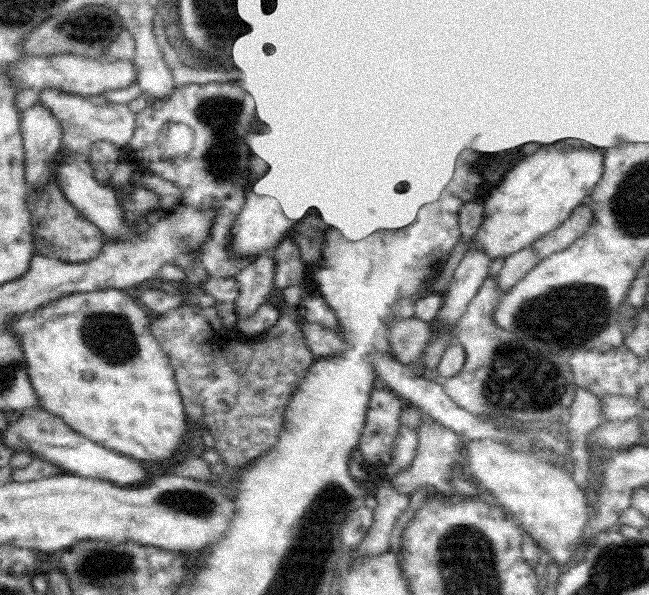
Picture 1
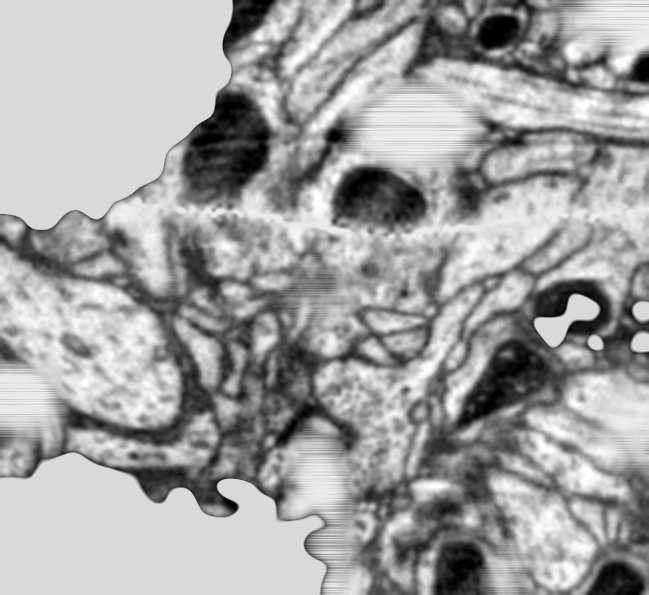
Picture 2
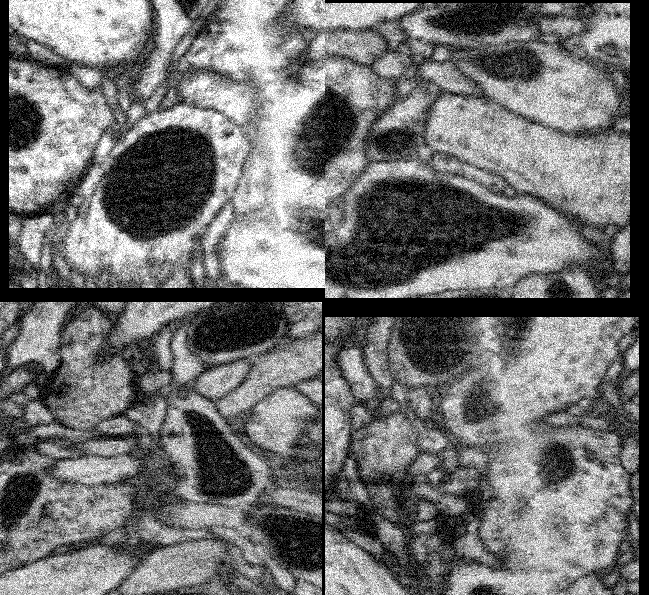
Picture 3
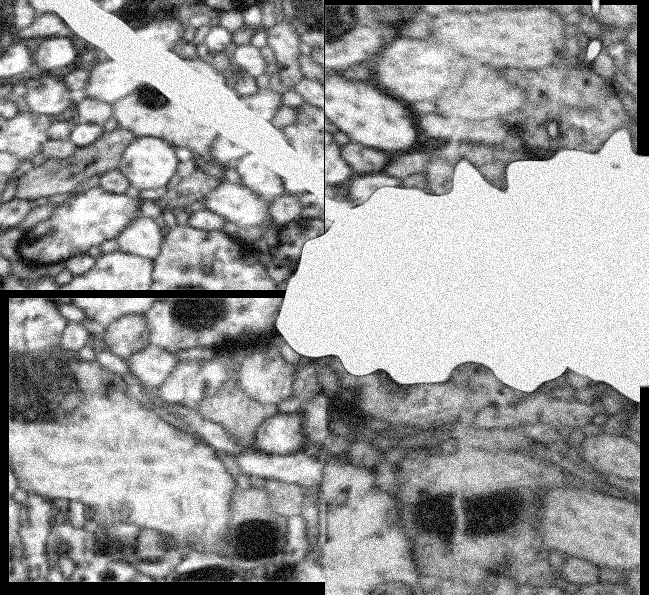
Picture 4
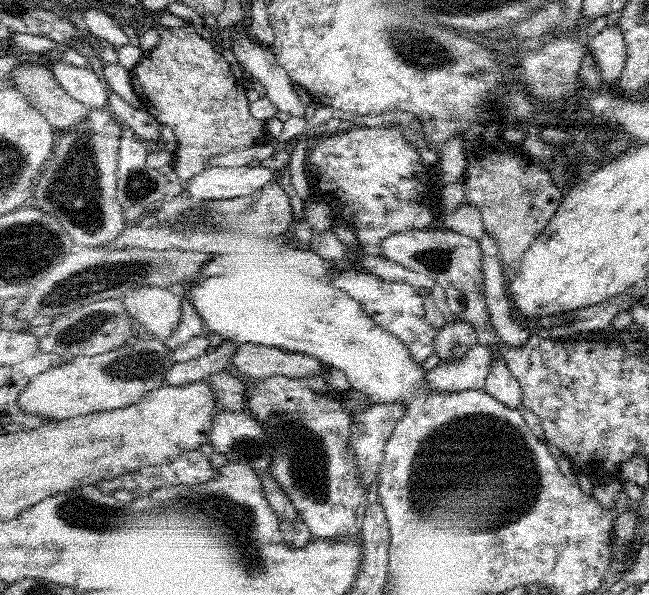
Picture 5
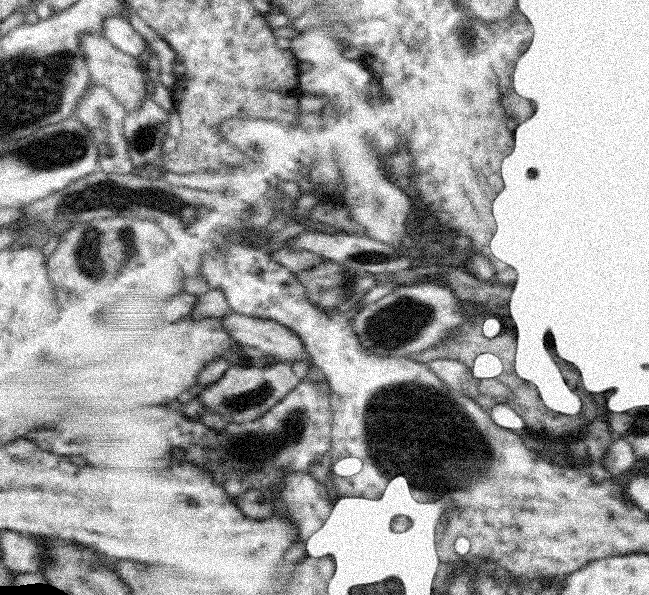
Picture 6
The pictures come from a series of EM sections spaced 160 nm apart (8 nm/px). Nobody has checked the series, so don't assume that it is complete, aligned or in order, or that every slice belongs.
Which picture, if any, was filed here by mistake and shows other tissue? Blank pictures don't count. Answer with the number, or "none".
4

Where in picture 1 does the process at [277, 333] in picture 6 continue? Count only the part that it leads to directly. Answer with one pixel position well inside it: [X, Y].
[410, 338]

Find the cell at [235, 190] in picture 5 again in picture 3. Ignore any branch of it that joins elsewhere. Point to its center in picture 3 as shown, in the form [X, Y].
[88, 470]

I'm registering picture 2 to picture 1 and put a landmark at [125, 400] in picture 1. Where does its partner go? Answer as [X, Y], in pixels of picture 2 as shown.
[132, 395]

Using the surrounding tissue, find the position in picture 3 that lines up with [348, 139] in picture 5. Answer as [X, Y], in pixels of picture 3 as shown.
[563, 456]

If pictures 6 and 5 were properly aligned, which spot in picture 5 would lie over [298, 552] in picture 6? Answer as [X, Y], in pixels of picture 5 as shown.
[333, 592]

